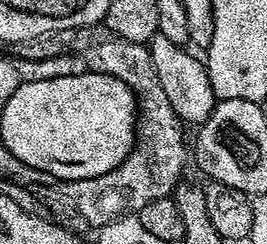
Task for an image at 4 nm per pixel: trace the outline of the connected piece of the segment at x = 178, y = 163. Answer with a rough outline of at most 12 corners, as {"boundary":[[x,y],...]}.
{"boundary":[[145,64],[145,144],[107,175],[64,185],[100,228],[168,199],[185,123]]}

